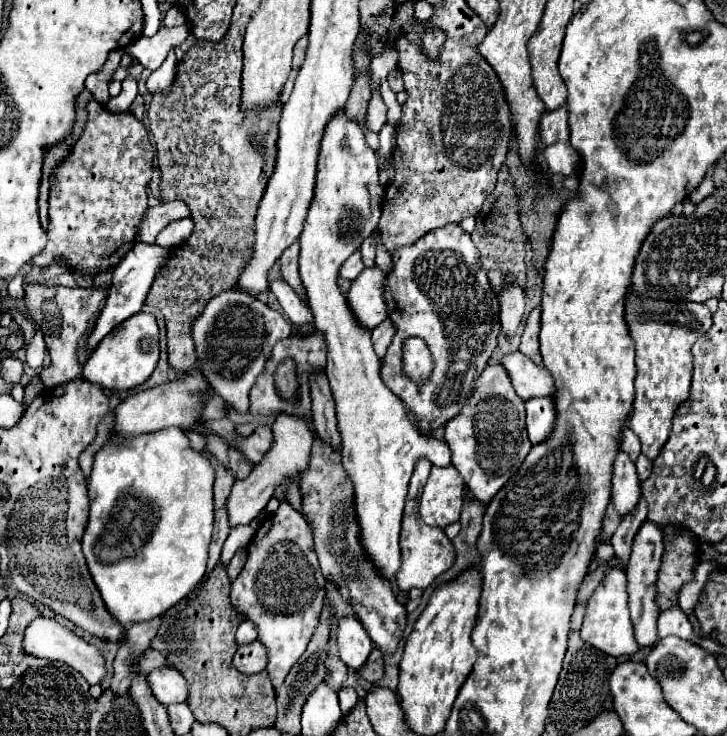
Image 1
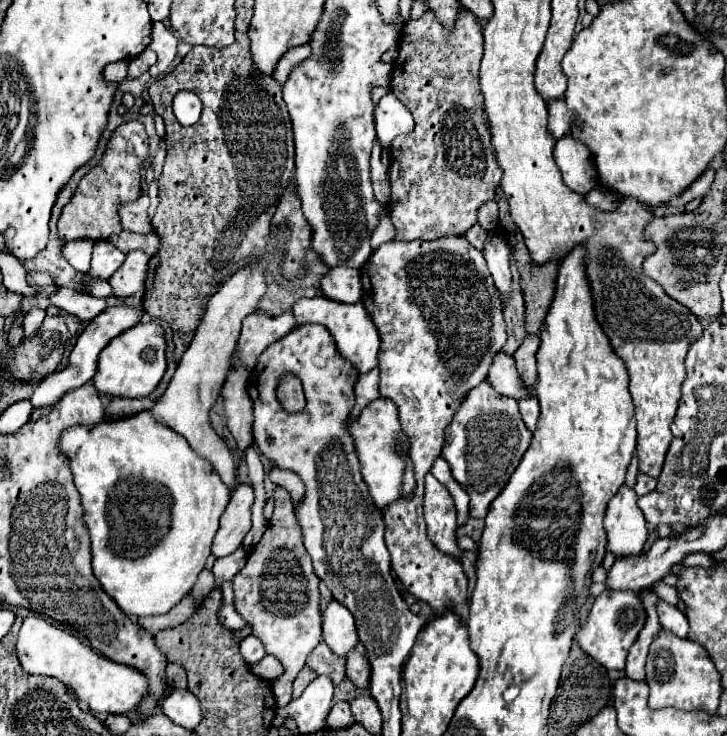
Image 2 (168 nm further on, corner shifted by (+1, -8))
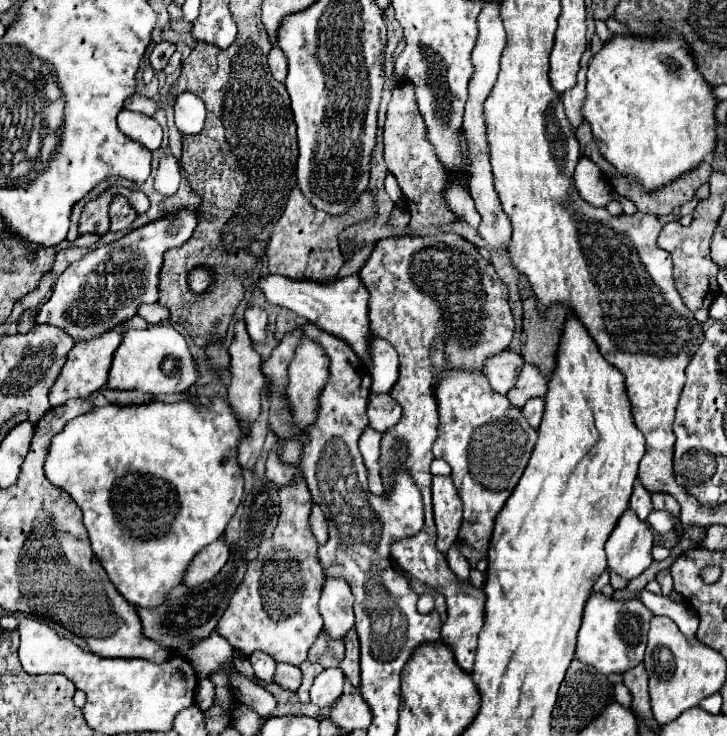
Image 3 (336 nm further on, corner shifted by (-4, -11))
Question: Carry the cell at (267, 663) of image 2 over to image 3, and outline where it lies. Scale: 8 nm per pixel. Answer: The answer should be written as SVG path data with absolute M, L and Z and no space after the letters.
M280 662L276 666L276 684L282 686L284 690L296 692L298 686L300 686L300 680L302 680L302 672L300 672L298 666L284 664L284 662Z

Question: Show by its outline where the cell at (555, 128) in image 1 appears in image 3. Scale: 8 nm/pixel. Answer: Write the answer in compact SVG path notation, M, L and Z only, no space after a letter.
M582 64L582 68L578 70L578 82L574 88L570 88L568 92L564 92L560 98L562 98L562 104L564 104L564 112L566 112L566 118L570 120L572 128L578 128L584 120L582 116L582 104L584 104L584 88L586 88L586 66Z

